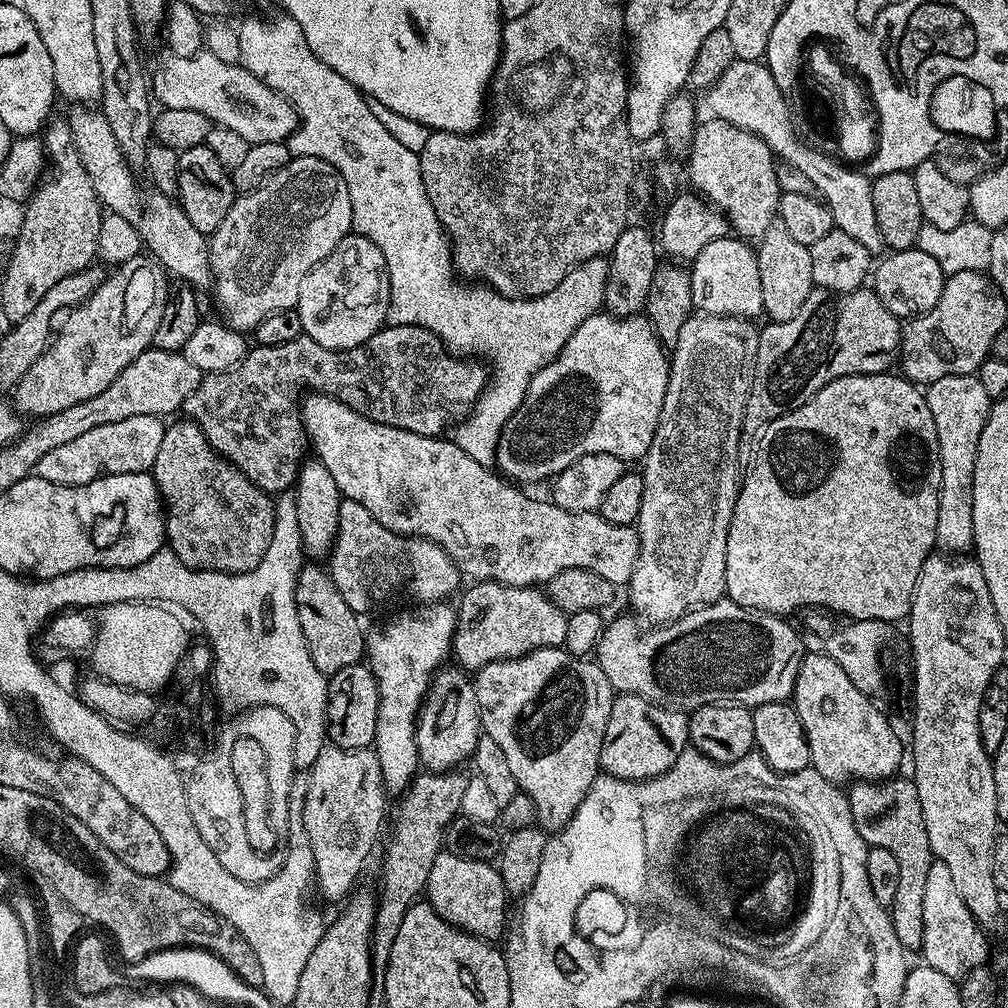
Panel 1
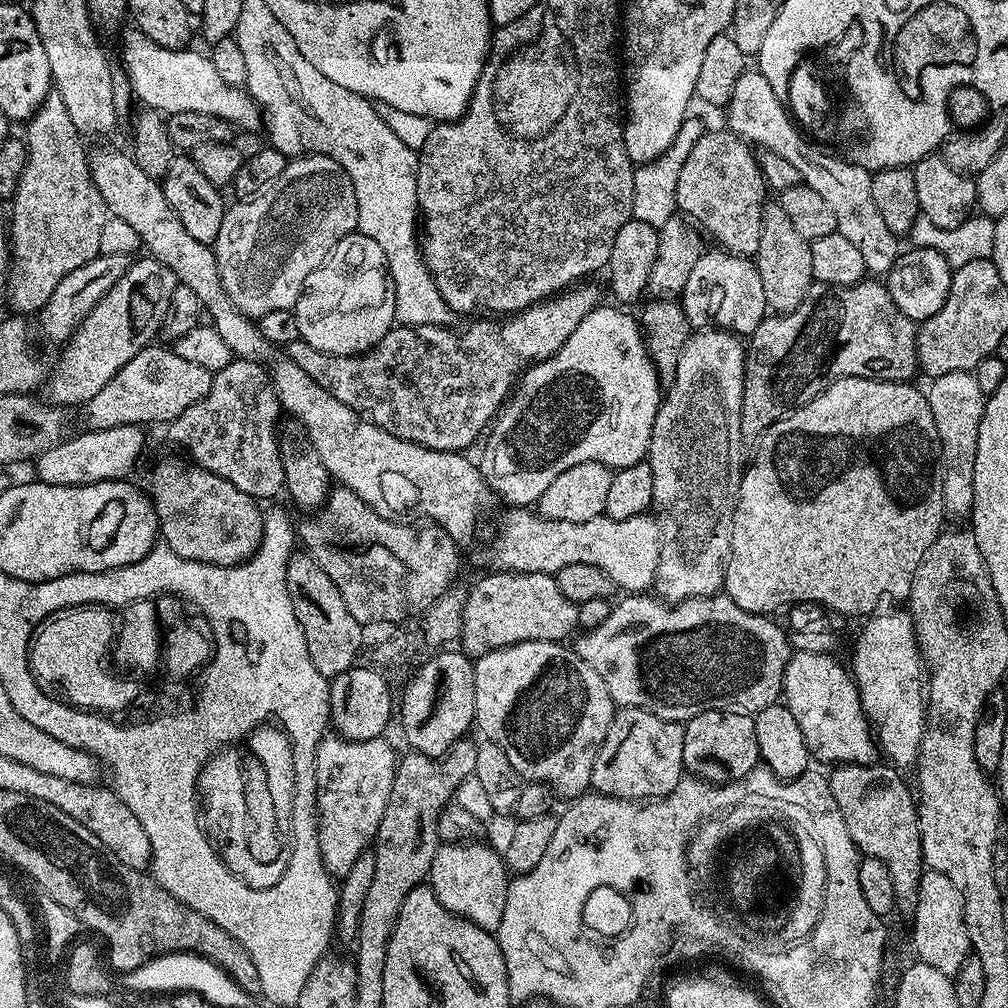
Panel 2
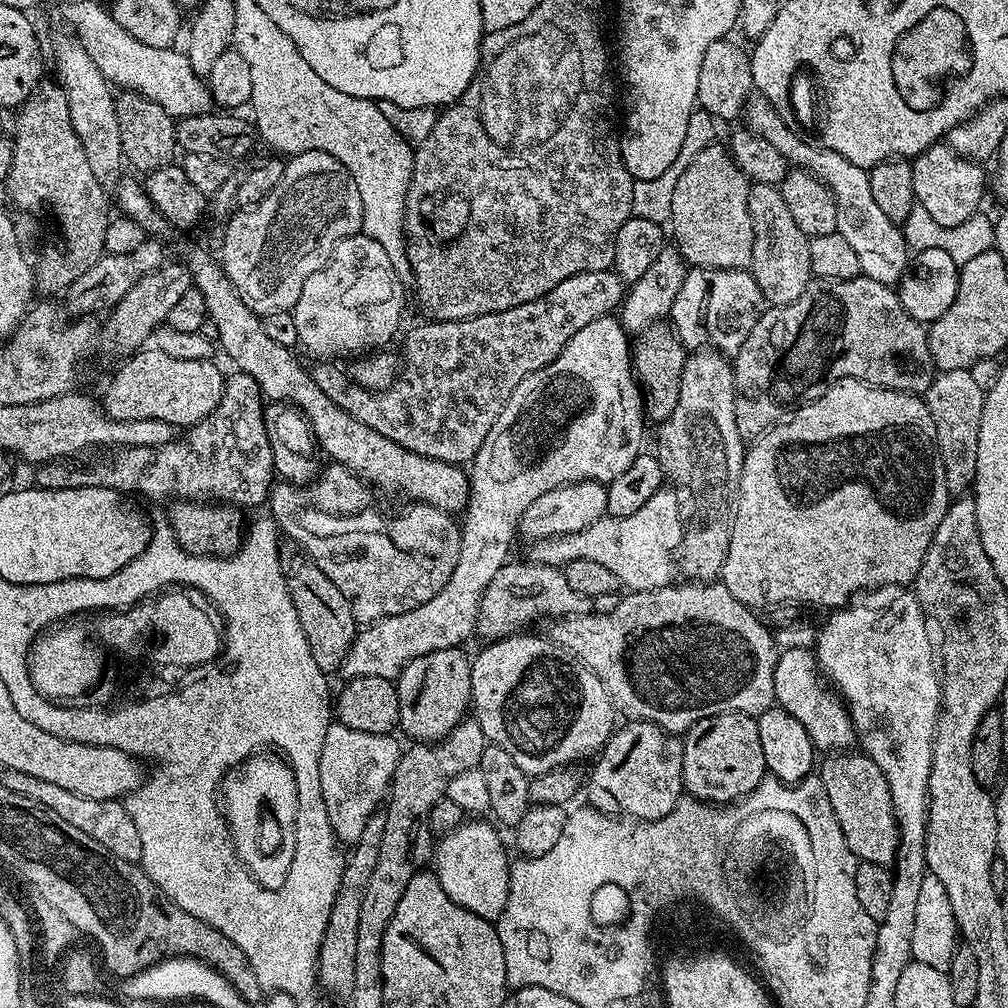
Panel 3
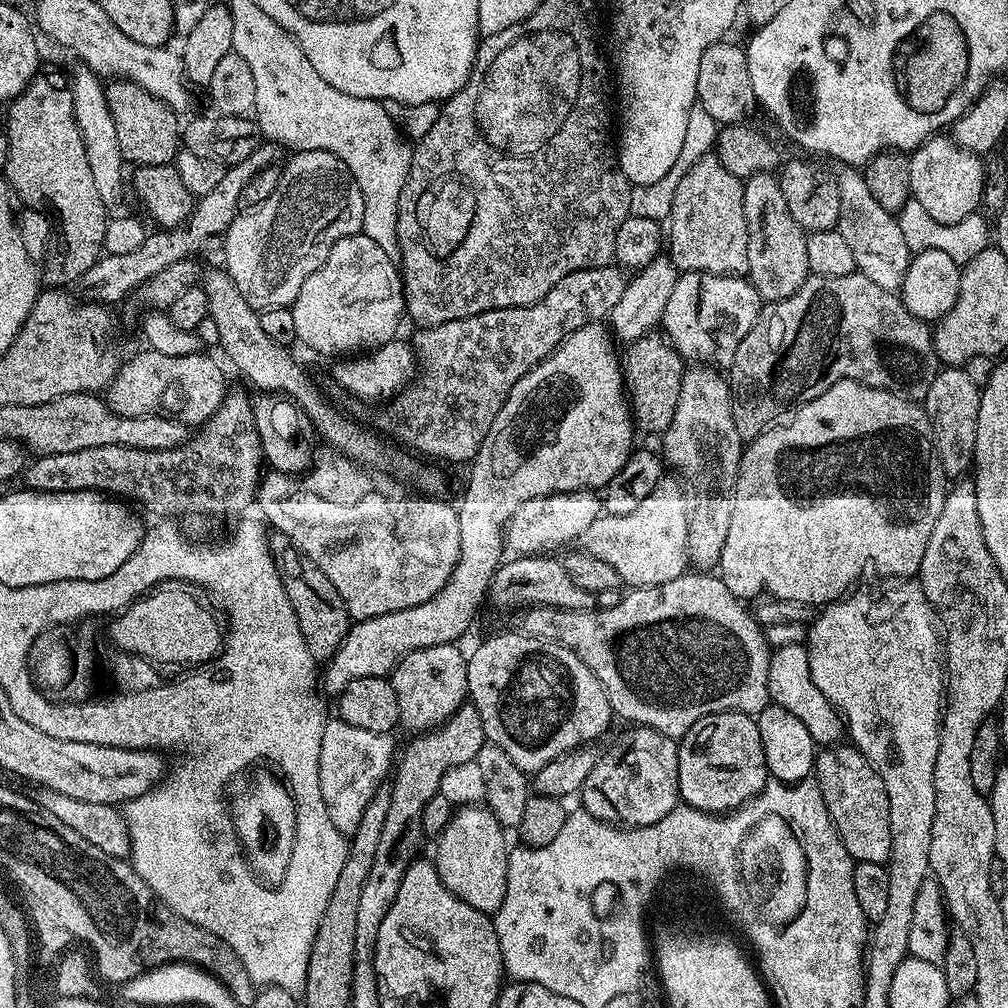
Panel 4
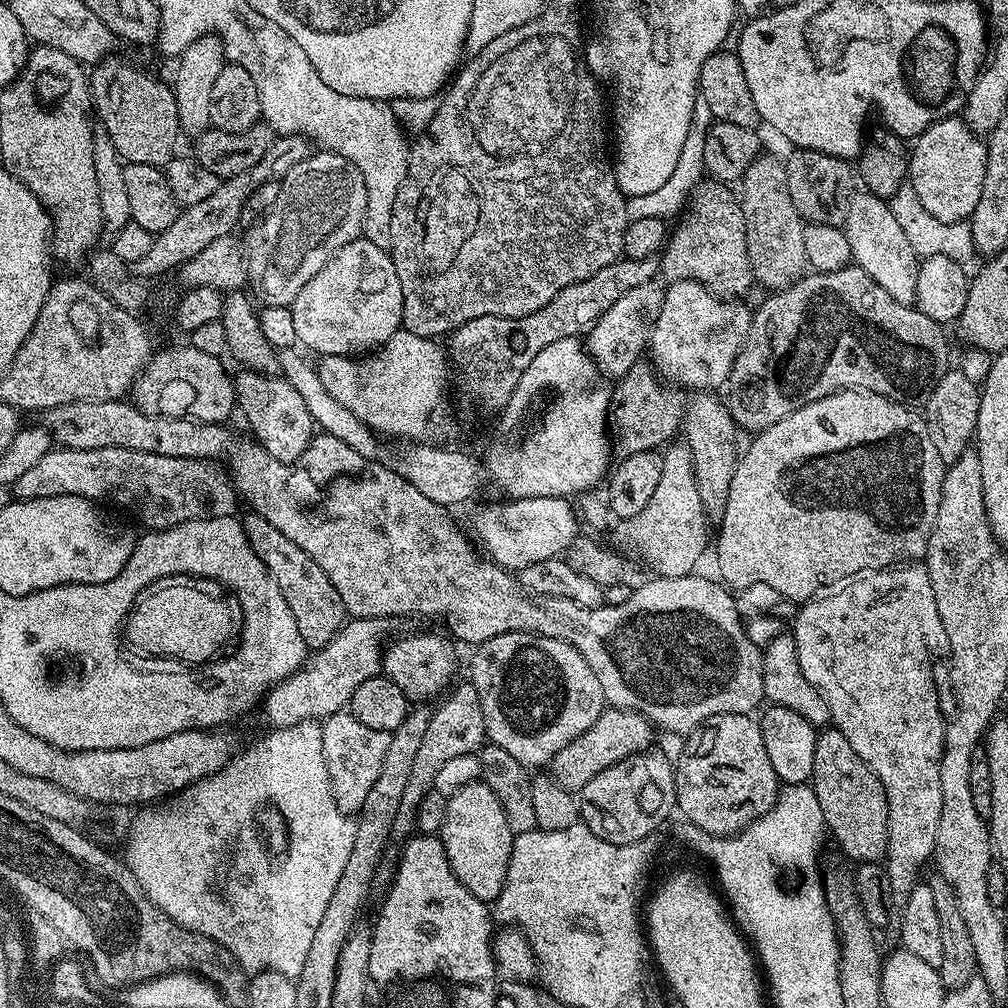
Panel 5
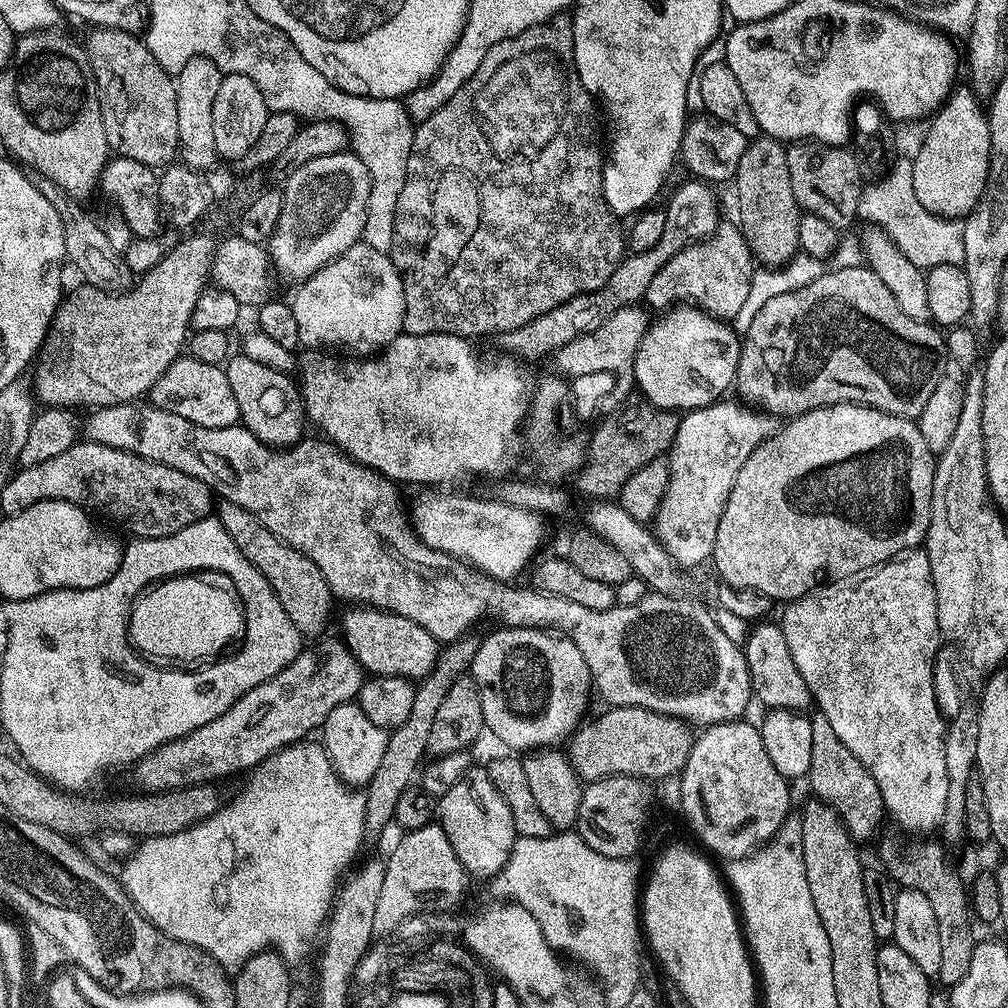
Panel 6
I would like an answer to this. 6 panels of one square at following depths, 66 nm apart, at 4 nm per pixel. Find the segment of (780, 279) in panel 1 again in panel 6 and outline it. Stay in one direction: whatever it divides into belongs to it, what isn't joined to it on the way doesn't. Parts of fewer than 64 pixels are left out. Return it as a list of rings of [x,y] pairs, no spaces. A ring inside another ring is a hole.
[[[763,134],[749,139],[746,154],[738,162],[735,184],[736,204],[740,207],[738,227],[753,257],[764,266],[783,266],[794,259],[800,252],[798,222],[802,209],[794,198],[794,186],[790,186],[785,145]]]

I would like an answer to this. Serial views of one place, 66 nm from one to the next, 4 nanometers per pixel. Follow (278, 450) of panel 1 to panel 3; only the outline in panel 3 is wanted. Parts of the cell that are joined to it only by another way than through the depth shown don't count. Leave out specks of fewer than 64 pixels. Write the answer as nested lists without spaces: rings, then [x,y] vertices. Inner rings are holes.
[[[615,271],[583,272],[558,282],[558,286],[554,286],[554,290],[542,298],[514,306],[510,310],[471,316],[465,320],[424,322],[428,324],[420,324],[409,330],[404,340],[402,371],[388,388],[364,388],[353,382],[347,371],[335,368],[332,362],[316,362],[316,365],[311,365],[310,371],[314,382],[318,382],[321,390],[338,407],[358,418],[358,422],[370,426],[370,430],[378,430],[378,434],[390,438],[414,454],[468,466],[478,454],[482,442],[486,442],[490,426],[498,422],[498,414],[502,414],[506,402],[510,402],[510,394],[514,394],[518,382],[522,382],[522,378],[534,370],[542,370],[554,362],[566,342],[570,342],[570,338],[578,334],[582,326],[590,326],[590,322],[615,313],[625,295],[626,285]],[[239,370],[233,373],[224,381],[224,393],[218,406],[214,406],[206,418],[191,425],[185,436],[183,433],[157,448],[121,447],[113,451],[116,452],[113,456],[104,456],[93,464],[48,461],[35,469],[35,485],[44,489],[109,488],[137,497],[145,496],[148,500],[171,501],[173,492],[176,498],[187,498],[192,502],[211,498],[244,510],[255,504],[263,505],[274,483],[270,442],[264,421],[266,404],[258,382],[254,382],[250,374]]]

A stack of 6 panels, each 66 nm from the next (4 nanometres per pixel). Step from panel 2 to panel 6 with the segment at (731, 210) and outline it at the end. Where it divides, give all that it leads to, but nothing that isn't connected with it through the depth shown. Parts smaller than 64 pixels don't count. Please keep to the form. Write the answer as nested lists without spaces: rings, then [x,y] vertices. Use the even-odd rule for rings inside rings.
[[[720,222],[711,236],[687,245],[674,254],[658,274],[654,274],[644,300],[649,309],[659,310],[671,309],[677,301],[691,302],[717,320],[728,322],[736,317],[738,310],[742,310],[746,297],[750,295],[753,271],[754,257],[739,227],[735,223]],[[678,298],[682,300],[676,300]]]

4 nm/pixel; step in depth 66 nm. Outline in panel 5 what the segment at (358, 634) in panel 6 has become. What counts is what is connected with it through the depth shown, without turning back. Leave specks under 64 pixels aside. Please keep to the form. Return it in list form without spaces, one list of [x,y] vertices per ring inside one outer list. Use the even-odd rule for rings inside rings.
[[[412,632],[409,636],[398,637],[393,644],[391,641],[385,647],[382,657],[383,675],[388,676],[390,682],[394,682],[398,690],[402,690],[402,694],[406,694],[408,701],[435,701],[441,694],[447,693],[450,685],[457,679],[457,645],[447,635],[444,636],[435,636],[432,632]]]

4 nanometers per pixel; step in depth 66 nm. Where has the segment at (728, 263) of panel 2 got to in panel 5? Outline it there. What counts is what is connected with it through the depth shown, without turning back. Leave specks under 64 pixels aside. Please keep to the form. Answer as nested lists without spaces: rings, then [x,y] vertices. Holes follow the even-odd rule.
[[[674,280],[664,288],[662,310],[658,314],[658,322],[654,322],[650,337],[650,363],[657,373],[669,385],[681,389],[692,390],[723,389],[728,383],[728,376],[736,361],[736,355],[744,344],[748,327],[752,324],[752,312],[744,302],[733,302],[728,298],[715,296],[697,280]]]

